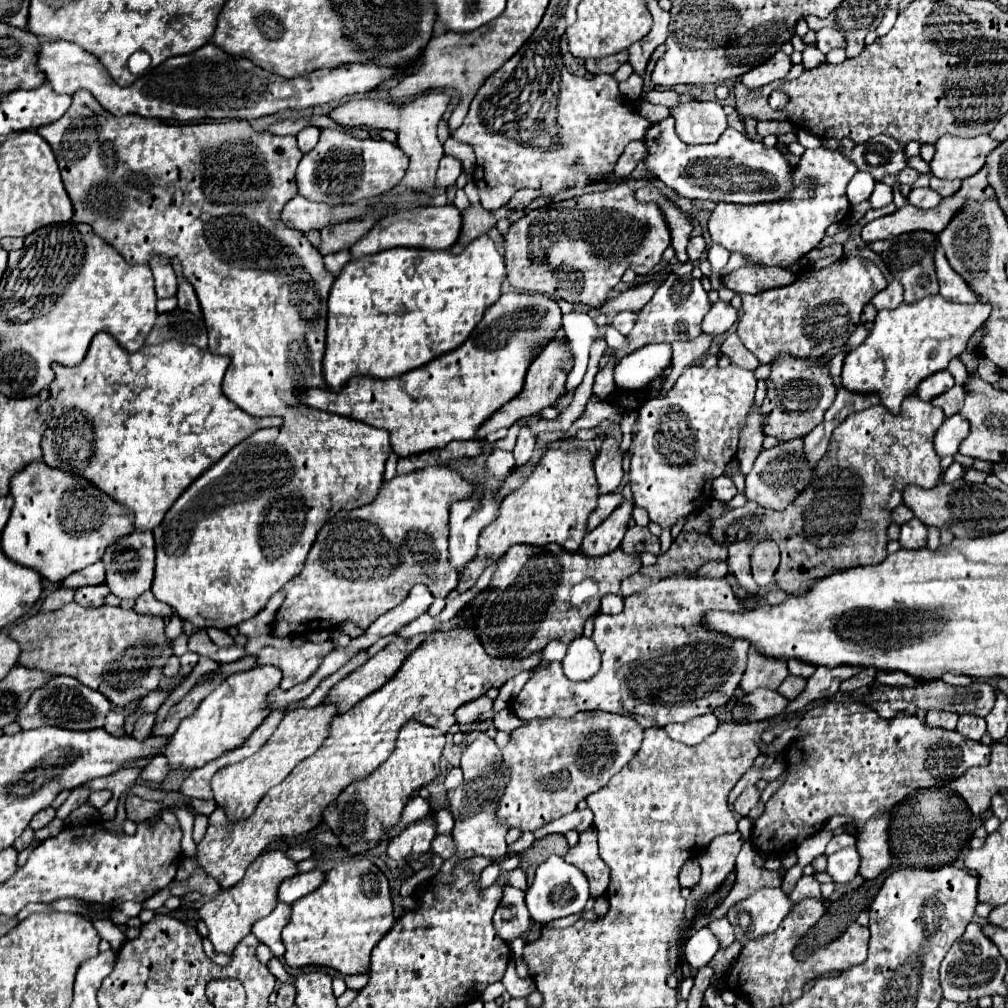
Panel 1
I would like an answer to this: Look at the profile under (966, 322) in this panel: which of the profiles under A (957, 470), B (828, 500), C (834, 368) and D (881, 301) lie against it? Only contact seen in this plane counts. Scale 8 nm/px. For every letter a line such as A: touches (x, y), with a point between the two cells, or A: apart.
A: apart
B: touches (900, 405)
C: touches (840, 372)
D: touches (893, 308)

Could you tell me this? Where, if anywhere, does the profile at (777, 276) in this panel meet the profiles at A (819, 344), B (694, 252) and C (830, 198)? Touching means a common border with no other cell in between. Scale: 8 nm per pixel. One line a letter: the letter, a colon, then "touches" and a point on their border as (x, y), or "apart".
A: touches (771, 288)
B: apart
C: touches (768, 265)

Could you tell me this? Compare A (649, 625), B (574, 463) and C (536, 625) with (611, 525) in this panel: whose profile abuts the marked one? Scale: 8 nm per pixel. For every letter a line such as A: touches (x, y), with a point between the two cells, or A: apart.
A: apart
B: touches (582, 540)
C: touches (598, 555)

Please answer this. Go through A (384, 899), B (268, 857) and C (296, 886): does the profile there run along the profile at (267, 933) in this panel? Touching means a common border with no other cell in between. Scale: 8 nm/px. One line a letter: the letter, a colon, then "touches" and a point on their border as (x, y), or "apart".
A: touches (282, 931)
B: touches (263, 916)
C: touches (284, 902)

